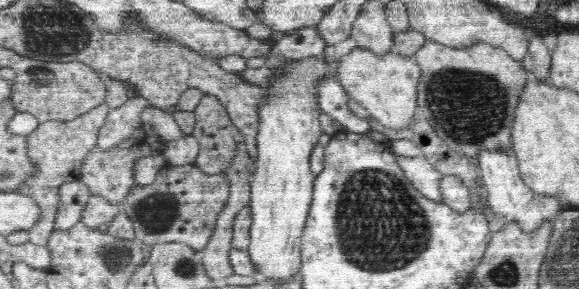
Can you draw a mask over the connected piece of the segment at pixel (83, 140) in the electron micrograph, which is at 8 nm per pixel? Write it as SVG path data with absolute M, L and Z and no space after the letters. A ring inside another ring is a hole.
M104 103L89 113L66 123L58 120L42 122L27 135L27 154L35 168L33 174L25 177L17 192L33 199L41 209L40 219L27 229L30 243L38 247L46 247L47 239L56 230L55 217L58 213L59 202L57 189L63 183L78 180L81 177L82 161L90 150L97 147L99 129L108 119L109 111L110 108Z

